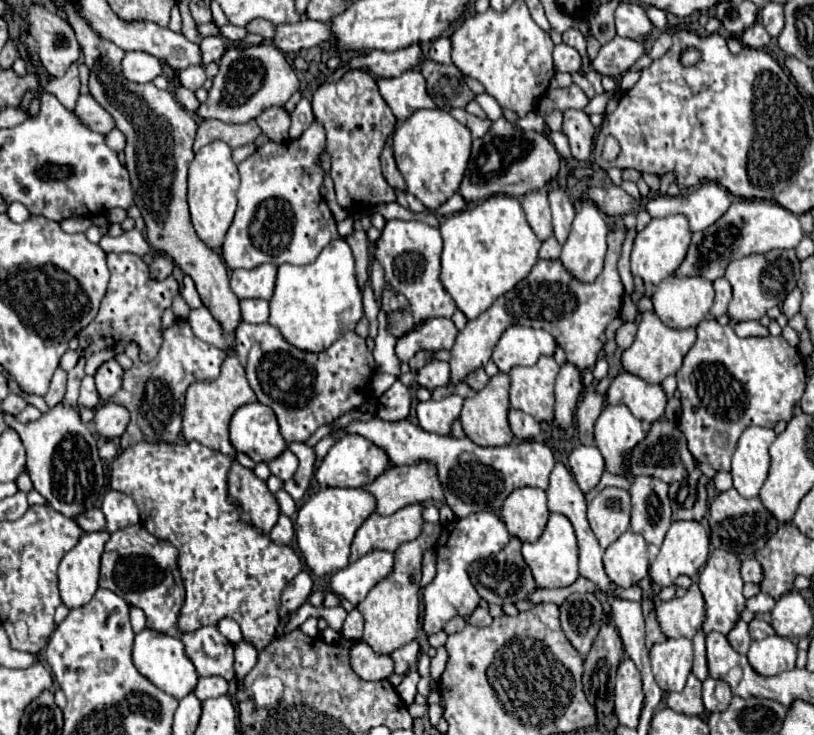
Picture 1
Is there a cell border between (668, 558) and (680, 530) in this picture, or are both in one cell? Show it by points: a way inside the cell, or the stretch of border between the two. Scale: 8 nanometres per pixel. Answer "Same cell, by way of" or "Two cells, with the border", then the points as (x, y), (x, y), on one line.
Same cell, by way of (668, 554), (682, 543)

